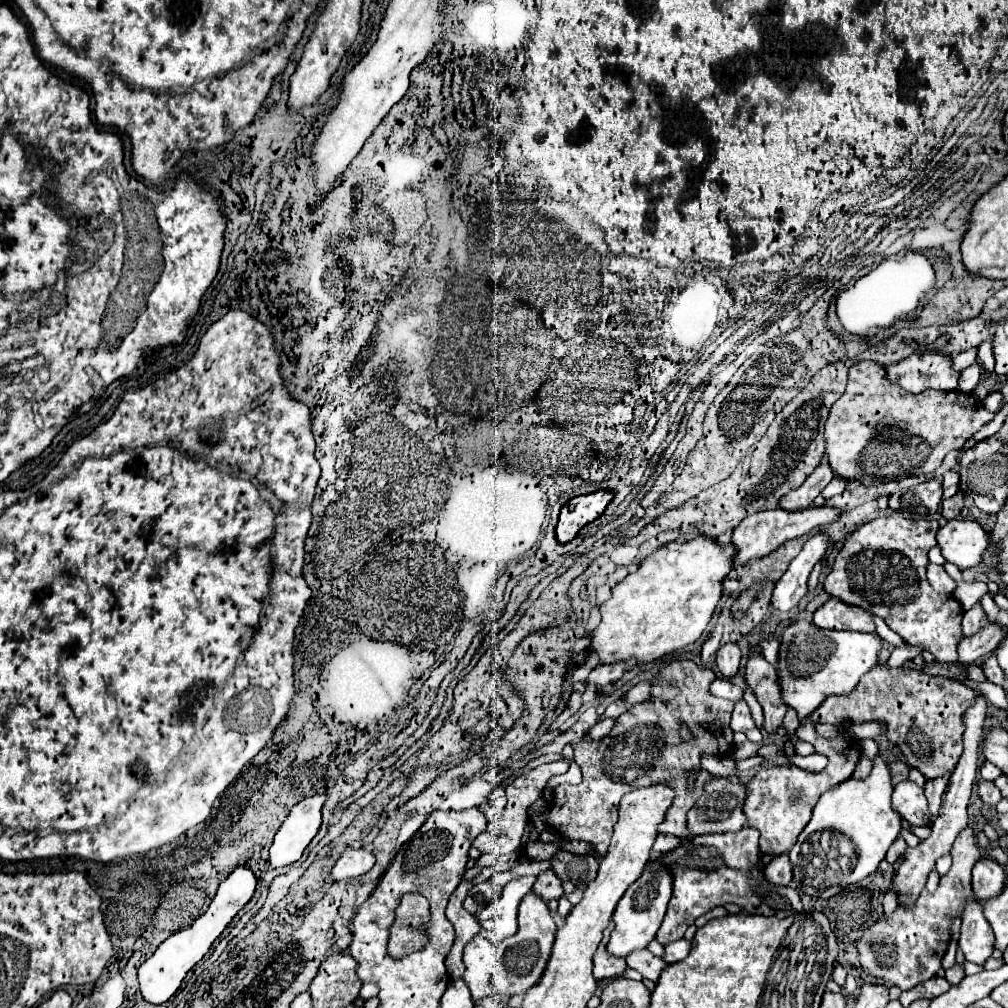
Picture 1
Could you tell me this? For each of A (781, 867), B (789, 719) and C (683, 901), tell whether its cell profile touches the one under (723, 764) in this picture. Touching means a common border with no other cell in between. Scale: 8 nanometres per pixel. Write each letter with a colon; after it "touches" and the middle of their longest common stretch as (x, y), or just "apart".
A: apart
B: apart
C: apart

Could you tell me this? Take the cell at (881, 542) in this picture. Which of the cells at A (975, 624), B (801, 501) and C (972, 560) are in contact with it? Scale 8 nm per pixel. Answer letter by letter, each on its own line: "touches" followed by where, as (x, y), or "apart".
A: touches (961, 625)
B: apart
C: touches (935, 536)

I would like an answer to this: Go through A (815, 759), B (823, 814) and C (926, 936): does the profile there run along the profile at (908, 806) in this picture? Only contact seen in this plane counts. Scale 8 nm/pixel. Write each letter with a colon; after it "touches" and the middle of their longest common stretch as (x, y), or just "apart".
A: apart
B: touches (892, 806)
C: apart

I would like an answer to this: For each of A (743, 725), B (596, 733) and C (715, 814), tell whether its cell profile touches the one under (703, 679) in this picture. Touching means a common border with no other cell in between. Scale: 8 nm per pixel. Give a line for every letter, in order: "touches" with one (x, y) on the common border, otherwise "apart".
A: touches (730, 719)
B: touches (605, 735)
C: touches (686, 822)

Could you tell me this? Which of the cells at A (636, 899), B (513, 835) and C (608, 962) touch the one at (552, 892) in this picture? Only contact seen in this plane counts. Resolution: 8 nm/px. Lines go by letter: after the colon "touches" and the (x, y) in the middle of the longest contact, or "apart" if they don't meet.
A: apart
B: apart
C: apart

